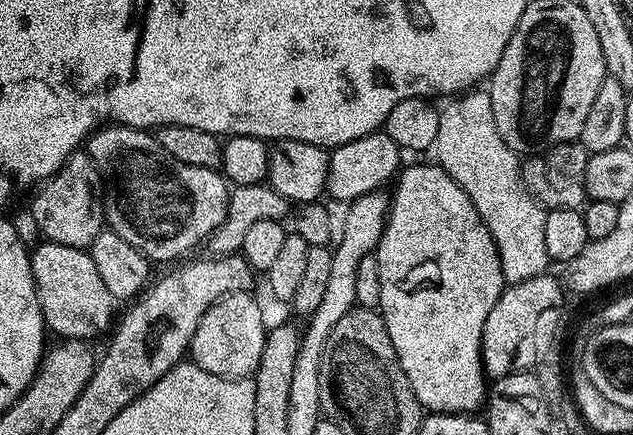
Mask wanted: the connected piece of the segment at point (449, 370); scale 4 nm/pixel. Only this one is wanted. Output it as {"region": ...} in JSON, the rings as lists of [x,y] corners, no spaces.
{"region":[[[430,164],[430,165],[431,165],[431,166],[407,166],[407,165],[404,165],[404,166],[403,166],[403,167],[402,167],[402,169],[400,169],[400,170],[399,170],[399,171],[398,171],[398,174],[397,174],[397,181],[396,181],[396,182],[395,182],[395,183],[394,183],[394,186],[395,186],[395,185],[396,185],[396,186],[395,186],[395,194],[394,194],[394,190],[393,190],[393,195],[392,195],[392,196],[391,196],[391,197],[390,197],[390,199],[391,199],[391,211],[390,211],[390,212],[389,212],[389,213],[387,213],[387,227],[386,227],[386,228],[385,228],[385,232],[384,232],[384,233],[383,233],[383,235],[382,235],[382,236],[381,236],[381,240],[380,240],[380,241],[379,241],[379,249],[378,249],[378,251],[377,251],[377,257],[378,257],[378,260],[379,260],[379,267],[380,267],[380,268],[381,268],[381,300],[380,300],[380,301],[379,301],[379,308],[378,308],[378,313],[380,313],[380,314],[382,314],[382,315],[383,315],[383,323],[384,323],[384,324],[385,324],[385,328],[386,328],[386,329],[387,329],[387,331],[388,331],[388,332],[389,332],[389,340],[393,340],[393,348],[394,348],[394,349],[395,349],[395,351],[396,351],[396,352],[397,352],[397,360],[398,360],[398,361],[399,361],[399,363],[400,363],[400,364],[401,364],[401,368],[402,368],[402,369],[403,369],[403,371],[404,371],[404,372],[405,372],[405,376],[406,376],[406,377],[407,377],[407,379],[408,379],[408,380],[409,380],[409,384],[410,384],[410,385],[411,385],[411,387],[412,387],[412,388],[413,388],[413,392],[414,392],[414,393],[415,393],[415,398],[416,398],[416,400],[418,400],[418,402],[419,402],[419,403],[421,403],[421,404],[422,404],[422,405],[423,405],[423,409],[424,409],[424,411],[427,411],[427,412],[434,412],[434,413],[436,413],[436,414],[475,414],[475,413],[476,413],[476,411],[478,411],[478,409],[477,409],[477,408],[478,408],[478,406],[479,406],[479,409],[480,409],[480,407],[482,407],[482,406],[483,406],[483,405],[484,405],[484,402],[485,402],[485,399],[486,399],[486,398],[487,398],[487,397],[488,397],[488,394],[489,394],[489,379],[488,379],[488,377],[487,377],[487,375],[486,375],[486,374],[484,374],[484,373],[483,373],[483,357],[482,357],[482,356],[481,356],[481,336],[482,336],[482,335],[483,335],[483,329],[484,329],[484,328],[485,328],[485,320],[486,320],[486,319],[487,319],[487,317],[488,317],[488,316],[489,316],[489,312],[493,312],[493,304],[497,304],[497,300],[498,300],[498,299],[499,299],[499,297],[500,297],[500,296],[501,296],[501,295],[502,295],[502,294],[503,294],[503,292],[504,292],[504,289],[505,289],[505,283],[504,283],[504,281],[503,281],[503,269],[502,269],[502,268],[501,268],[501,260],[500,260],[500,259],[499,259],[499,249],[498,249],[498,248],[497,248],[497,244],[496,244],[496,243],[495,243],[495,241],[494,241],[494,240],[493,240],[493,236],[492,236],[492,235],[491,235],[491,233],[490,233],[490,232],[489,232],[489,228],[485,228],[485,224],[484,224],[484,223],[483,223],[483,221],[482,221],[482,220],[481,220],[481,216],[480,216],[480,215],[479,215],[479,213],[478,213],[478,212],[477,212],[477,208],[476,208],[476,207],[475,207],[475,205],[474,205],[474,204],[473,204],[473,200],[469,200],[469,196],[468,196],[468,195],[467,195],[467,193],[466,193],[466,192],[465,192],[465,191],[464,191],[464,190],[463,190],[463,189],[462,189],[462,188],[461,188],[461,187],[459,187],[459,186],[458,186],[458,185],[457,185],[457,183],[455,183],[455,182],[454,182],[454,181],[453,181],[453,180],[452,180],[452,178],[450,178],[450,177],[449,177],[449,176],[448,176],[448,174],[446,174],[446,172],[445,172],[445,171],[443,171],[443,170],[442,170],[442,169],[441,169],[441,167],[439,167],[439,166],[438,166],[438,164]]]}

